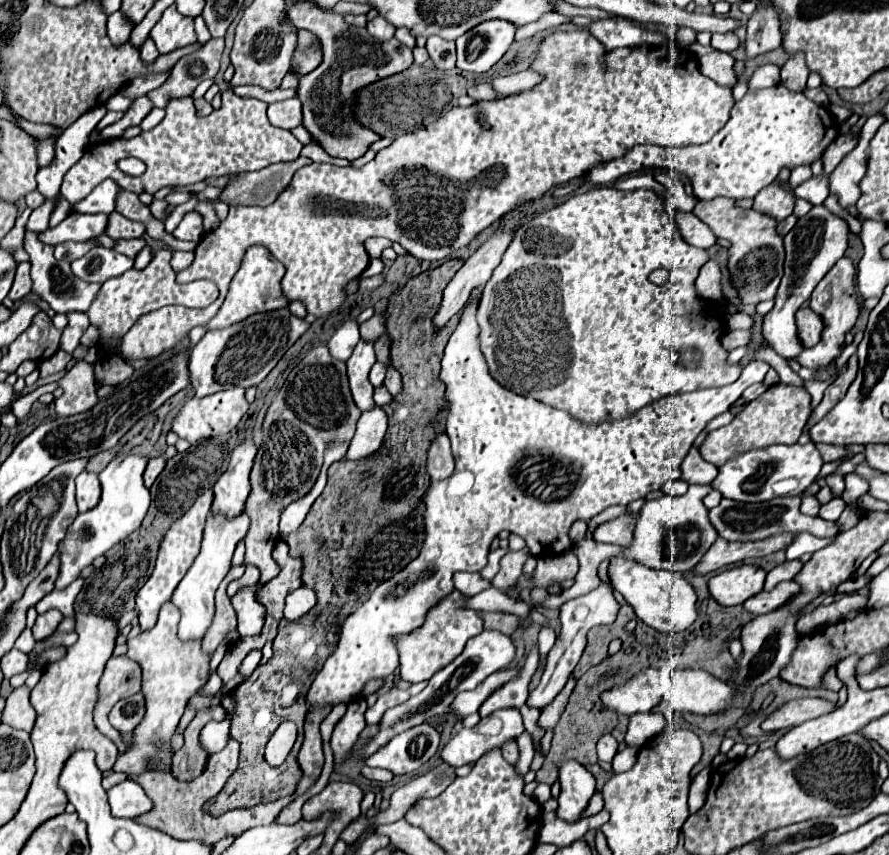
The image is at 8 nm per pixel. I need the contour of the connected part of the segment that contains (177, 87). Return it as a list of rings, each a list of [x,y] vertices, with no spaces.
[[[224,38],[211,39],[201,49],[193,51],[191,55],[181,57],[175,63],[175,67],[165,83],[147,94],[154,106],[164,109],[167,105],[166,101],[179,99],[179,97],[189,97],[189,95],[193,95],[195,87],[201,81],[213,79],[219,71],[221,53],[223,53],[224,48]]]

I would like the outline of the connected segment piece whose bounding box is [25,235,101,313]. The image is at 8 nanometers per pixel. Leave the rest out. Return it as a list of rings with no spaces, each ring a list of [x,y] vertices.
[[[25,235],[25,251],[29,253],[29,261],[31,261],[31,279],[33,279],[33,287],[31,293],[35,293],[41,301],[49,303],[49,307],[55,313],[69,313],[69,311],[79,311],[79,313],[87,313],[93,299],[97,297],[97,291],[101,289],[101,285],[97,283],[85,283],[83,279],[77,279],[71,271],[69,265],[59,265],[53,259],[53,247],[43,245],[37,235]]]

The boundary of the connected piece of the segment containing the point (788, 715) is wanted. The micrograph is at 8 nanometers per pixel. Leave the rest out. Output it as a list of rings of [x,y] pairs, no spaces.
[[[795,699],[789,703],[779,705],[769,719],[761,723],[763,731],[779,731],[779,729],[791,729],[799,723],[805,723],[809,719],[817,719],[829,711],[833,711],[835,705],[825,699]]]

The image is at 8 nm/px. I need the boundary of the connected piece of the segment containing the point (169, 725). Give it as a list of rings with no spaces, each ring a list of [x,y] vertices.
[[[163,603],[159,609],[159,617],[157,623],[143,631],[141,635],[137,635],[135,639],[129,639],[129,651],[127,657],[137,661],[143,669],[143,695],[145,695],[145,705],[147,705],[147,713],[145,719],[137,725],[137,729],[133,731],[133,739],[131,739],[131,749],[127,753],[123,753],[113,771],[123,771],[123,773],[145,773],[147,771],[147,757],[157,757],[161,761],[171,761],[171,753],[157,749],[155,743],[157,741],[169,741],[169,737],[173,735],[173,731],[179,725],[179,719],[189,703],[189,699],[207,683],[209,679],[209,661],[211,655],[201,651],[201,639],[193,639],[193,641],[181,641],[177,637],[177,625],[181,619],[181,611],[171,603]]]

